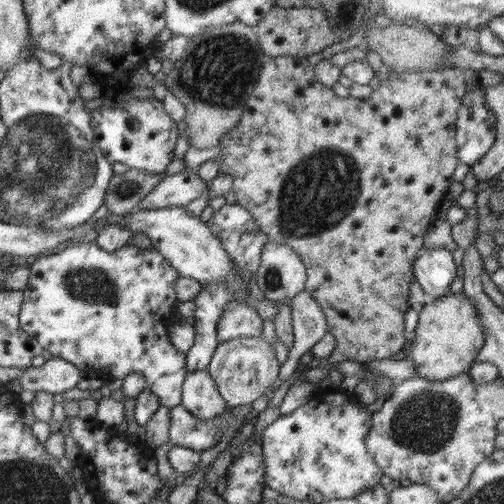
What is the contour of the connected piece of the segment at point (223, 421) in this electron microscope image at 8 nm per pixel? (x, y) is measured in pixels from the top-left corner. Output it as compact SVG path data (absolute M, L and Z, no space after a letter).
M181 404L170 409L171 422L169 423L169 440L176 445L191 448L196 451L209 450L220 442L220 438L226 426L234 423L235 418L230 410L232 407L225 408L224 414L212 420L200 420L190 414Z

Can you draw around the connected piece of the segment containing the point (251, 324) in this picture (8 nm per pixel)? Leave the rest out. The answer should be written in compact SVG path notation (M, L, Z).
M230 301L225 304L217 324L217 340L227 341L238 337L260 337L263 320L244 303Z

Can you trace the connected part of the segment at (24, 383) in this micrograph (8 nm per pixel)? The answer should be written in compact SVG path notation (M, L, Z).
M53 357L40 367L28 367L15 385L19 390L32 392L49 392L63 395L66 390L74 388L83 377L77 366L65 360Z

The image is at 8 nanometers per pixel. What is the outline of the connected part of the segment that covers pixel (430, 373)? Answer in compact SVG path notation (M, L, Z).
M449 292L431 304L425 304L419 312L415 334L406 347L406 354L414 361L416 377L429 381L441 381L468 372L485 339L478 311L464 293Z

